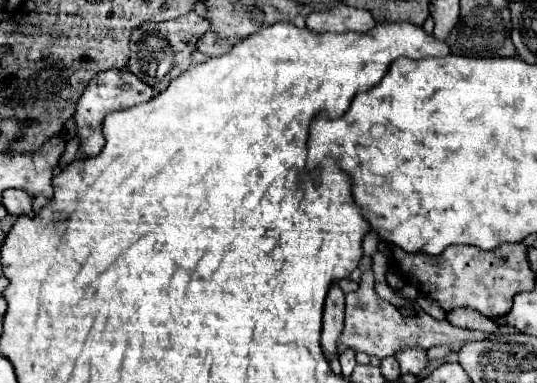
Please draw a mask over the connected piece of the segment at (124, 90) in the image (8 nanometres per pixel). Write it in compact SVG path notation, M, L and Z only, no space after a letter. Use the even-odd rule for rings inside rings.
M108 69L108 71L100 71L96 73L96 77L86 85L78 105L76 105L76 137L80 141L80 151L86 159L98 155L104 147L104 137L102 137L102 121L108 113L112 111L120 111L120 109L128 109L132 105L140 105L144 101L150 101L152 97L156 97L158 91L150 85L146 85L144 81L140 81L134 73L130 73L128 69Z

